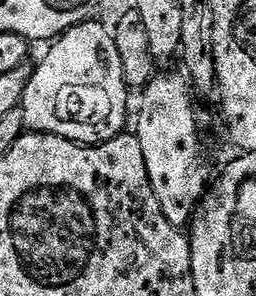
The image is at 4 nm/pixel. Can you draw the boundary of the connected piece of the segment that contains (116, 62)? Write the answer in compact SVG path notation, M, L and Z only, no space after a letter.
M96 22L73 26L50 45L43 61L33 68L25 86L21 107L26 127L33 132L48 132L74 144L104 144L120 135L127 124L127 95L129 89L123 80L121 56L117 54L115 37Z

